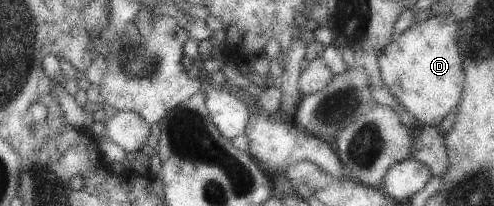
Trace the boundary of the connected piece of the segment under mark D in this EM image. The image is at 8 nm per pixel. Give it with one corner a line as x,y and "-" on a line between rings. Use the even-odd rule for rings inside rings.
431,16
428,20
415,23
401,35
395,36
392,42
378,56
380,76
383,84
389,89
397,106
403,107
413,115
418,125
437,127
461,100
463,91
463,58
459,48
460,24
453,16

